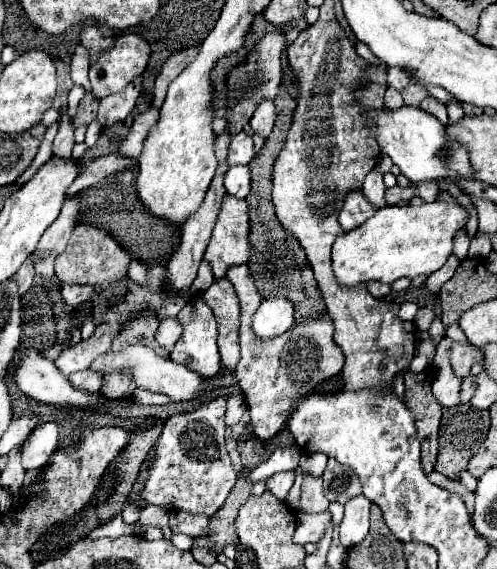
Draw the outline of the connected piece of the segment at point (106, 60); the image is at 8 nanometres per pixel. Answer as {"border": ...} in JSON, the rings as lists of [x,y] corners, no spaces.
{"border":[[[130,33],[120,35],[116,47],[106,51],[96,65],[90,67],[90,85],[96,99],[122,91],[138,79],[148,65],[150,45],[146,39]]]}

